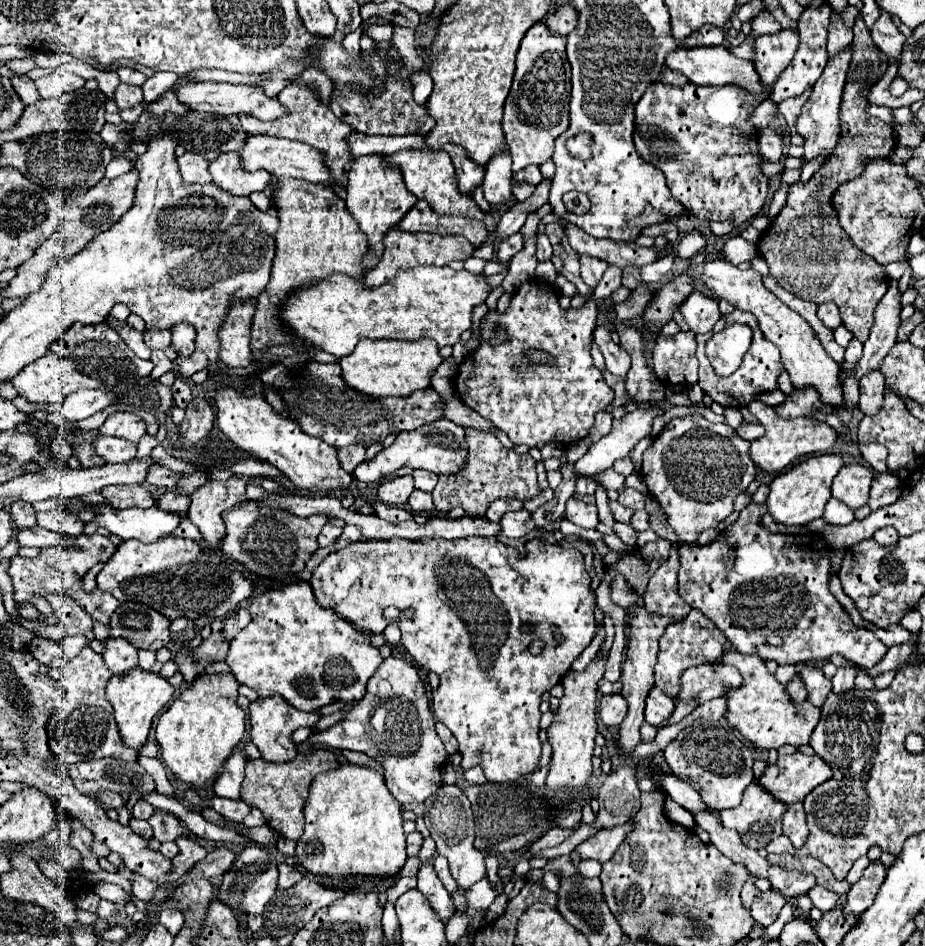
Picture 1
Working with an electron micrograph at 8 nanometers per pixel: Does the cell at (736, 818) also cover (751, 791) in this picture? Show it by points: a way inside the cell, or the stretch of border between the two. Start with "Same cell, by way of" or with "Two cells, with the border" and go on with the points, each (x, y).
Same cell, by way of (755, 813)

